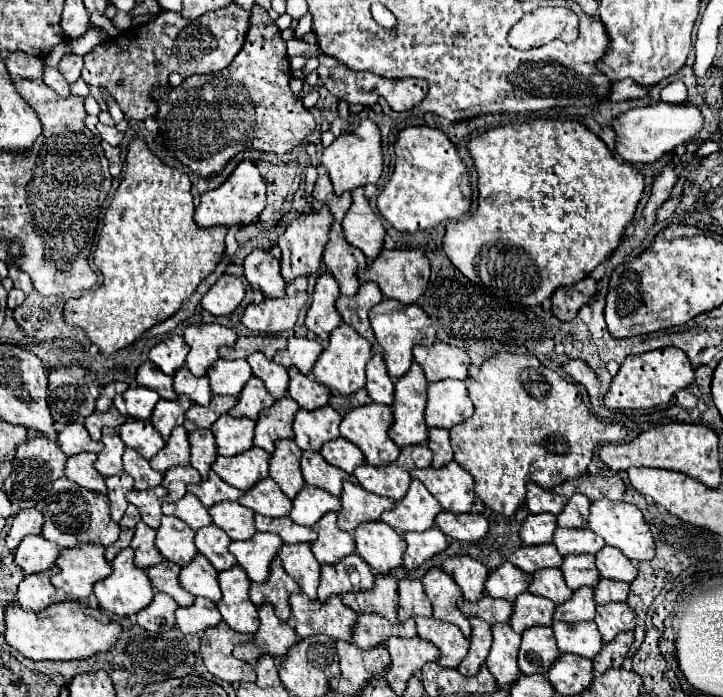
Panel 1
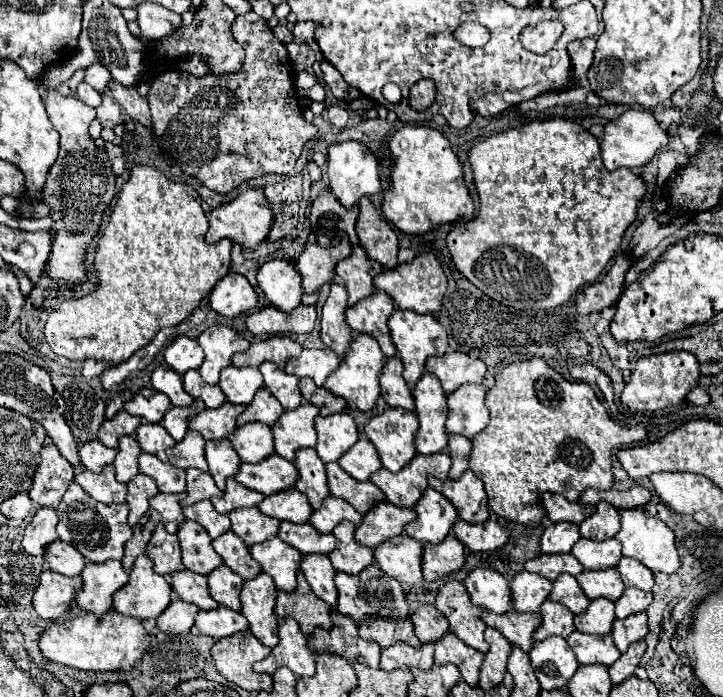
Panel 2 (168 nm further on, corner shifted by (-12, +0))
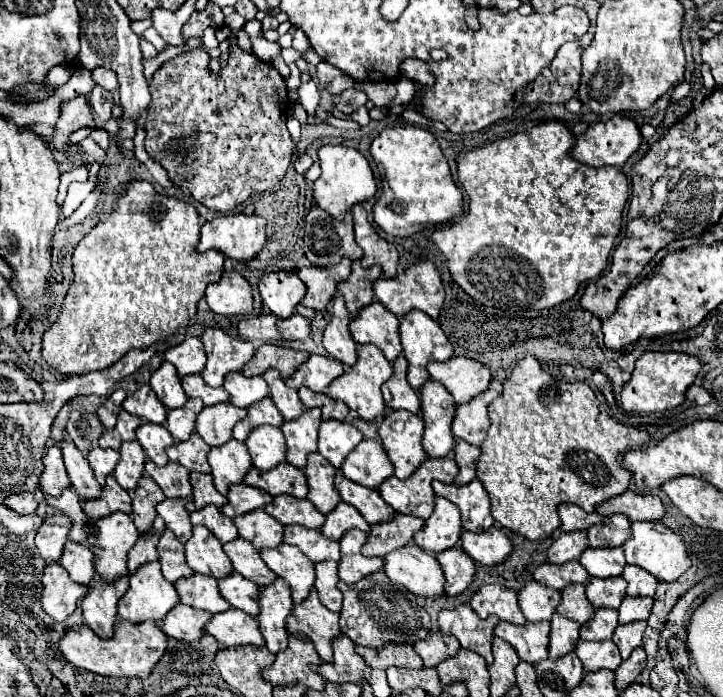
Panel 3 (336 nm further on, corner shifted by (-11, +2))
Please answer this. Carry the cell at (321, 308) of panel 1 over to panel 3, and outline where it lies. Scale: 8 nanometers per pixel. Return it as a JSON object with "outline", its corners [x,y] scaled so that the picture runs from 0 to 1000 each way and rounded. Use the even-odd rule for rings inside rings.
{"outline":[[[463,423],[458,432],[458,461],[447,475],[447,498],[458,512],[472,518],[474,524],[488,524],[494,515],[491,489],[483,481],[483,446],[477,443],[474,423]]]}

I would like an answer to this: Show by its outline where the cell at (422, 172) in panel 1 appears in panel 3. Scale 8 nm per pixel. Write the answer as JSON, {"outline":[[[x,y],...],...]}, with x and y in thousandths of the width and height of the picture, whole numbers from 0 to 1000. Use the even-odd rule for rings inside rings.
{"outline":[[[574,179],[533,185],[513,205],[513,222],[530,251],[530,277],[516,297],[516,314],[533,334],[566,340],[588,323],[610,323],[640,308],[640,280],[596,188]]]}

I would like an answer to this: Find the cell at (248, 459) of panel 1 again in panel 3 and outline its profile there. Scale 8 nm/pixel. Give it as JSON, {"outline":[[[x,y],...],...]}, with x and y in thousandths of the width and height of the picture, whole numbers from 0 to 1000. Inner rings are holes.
{"outline":[[[394,661],[386,664],[383,670],[372,673],[372,676],[361,676],[361,673],[347,670],[344,679],[339,681],[336,693],[355,699],[355,702],[364,702],[378,713],[389,710],[389,707],[400,707],[405,713],[419,716],[427,704],[422,679],[416,673],[394,664]]]}

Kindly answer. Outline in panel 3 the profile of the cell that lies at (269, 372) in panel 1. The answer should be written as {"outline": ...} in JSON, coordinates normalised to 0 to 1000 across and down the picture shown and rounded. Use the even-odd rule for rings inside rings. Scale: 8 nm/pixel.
{"outline":[[[369,529],[369,532],[364,535],[364,544],[369,547],[372,561],[375,561],[372,567],[375,567],[375,572],[380,575],[383,587],[391,593],[391,601],[402,604],[402,601],[408,601],[411,595],[416,595],[416,593],[422,590],[422,581],[416,578],[411,561],[394,552],[394,547],[391,547],[389,538],[386,538],[386,532]]]}

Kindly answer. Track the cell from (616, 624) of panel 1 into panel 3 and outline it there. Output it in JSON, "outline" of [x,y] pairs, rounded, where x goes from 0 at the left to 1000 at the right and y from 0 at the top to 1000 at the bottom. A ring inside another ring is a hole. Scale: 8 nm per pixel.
{"outline":[[[878,891],[878,894],[856,897],[856,900],[851,902],[848,923],[856,928],[862,945],[867,945],[867,943],[873,940],[873,934],[876,934],[878,928],[887,925],[887,917],[889,917],[889,908],[892,908],[892,900],[895,900],[892,891]]]}

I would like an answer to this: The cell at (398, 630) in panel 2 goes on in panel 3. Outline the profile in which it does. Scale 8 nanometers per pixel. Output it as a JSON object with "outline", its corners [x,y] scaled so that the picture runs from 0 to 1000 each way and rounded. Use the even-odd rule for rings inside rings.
{"outline":[[[533,923],[527,931],[494,925],[494,937],[497,937],[513,957],[524,957],[524,960],[535,960],[535,957],[541,957],[541,954],[568,957],[568,960],[585,957],[585,948],[582,948],[580,940],[571,934],[571,925],[568,925],[568,923]]]}

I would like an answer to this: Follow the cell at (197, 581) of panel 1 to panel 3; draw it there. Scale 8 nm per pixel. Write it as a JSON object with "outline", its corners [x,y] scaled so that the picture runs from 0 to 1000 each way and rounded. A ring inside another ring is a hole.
{"outline":[[[328,819],[317,822],[311,831],[303,831],[303,848],[311,862],[320,865],[320,871],[333,874],[353,885],[355,877],[355,848],[358,842],[350,834],[342,834]]]}

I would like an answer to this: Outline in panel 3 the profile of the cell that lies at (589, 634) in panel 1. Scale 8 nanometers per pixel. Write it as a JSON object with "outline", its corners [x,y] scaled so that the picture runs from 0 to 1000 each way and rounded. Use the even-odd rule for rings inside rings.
{"outline":[[[801,917],[795,937],[812,963],[828,963],[828,960],[851,963],[856,957],[856,951],[862,948],[856,940],[856,931],[851,928],[851,923],[845,917],[842,920],[806,920],[806,917]]]}

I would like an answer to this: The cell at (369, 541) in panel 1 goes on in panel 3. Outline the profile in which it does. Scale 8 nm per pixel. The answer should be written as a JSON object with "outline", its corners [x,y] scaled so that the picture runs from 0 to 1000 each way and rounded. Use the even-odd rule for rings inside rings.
{"outline":[[[566,779],[549,791],[541,791],[530,799],[533,805],[533,825],[546,834],[555,836],[560,845],[566,845],[574,854],[613,854],[613,819],[604,808],[604,802],[591,793],[582,791],[574,779]]]}

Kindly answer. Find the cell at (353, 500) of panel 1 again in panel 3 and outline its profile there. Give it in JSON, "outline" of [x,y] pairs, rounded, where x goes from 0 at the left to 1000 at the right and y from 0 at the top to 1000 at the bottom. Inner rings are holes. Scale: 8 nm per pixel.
{"outline":[[[546,739],[538,747],[513,753],[508,779],[499,785],[505,799],[533,799],[538,791],[546,791],[571,776],[571,765],[585,756],[585,745],[571,739]]]}

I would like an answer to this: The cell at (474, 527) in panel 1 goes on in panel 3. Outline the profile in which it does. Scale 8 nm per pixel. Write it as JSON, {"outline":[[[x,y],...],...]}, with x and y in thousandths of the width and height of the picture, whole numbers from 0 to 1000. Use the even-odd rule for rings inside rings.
{"outline":[[[679,756],[668,765],[640,762],[638,788],[665,811],[685,811],[693,808],[707,793],[710,779],[693,759]]]}

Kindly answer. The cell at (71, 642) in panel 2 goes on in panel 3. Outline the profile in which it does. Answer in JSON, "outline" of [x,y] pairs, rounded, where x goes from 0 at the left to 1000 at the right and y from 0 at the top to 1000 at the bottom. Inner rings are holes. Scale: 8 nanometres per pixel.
{"outline":[[[170,888],[156,897],[156,911],[151,917],[131,911],[120,897],[104,897],[104,902],[95,902],[79,923],[90,948],[145,971],[203,971],[209,957],[223,945],[228,925],[231,911],[217,894],[181,894]]]}

